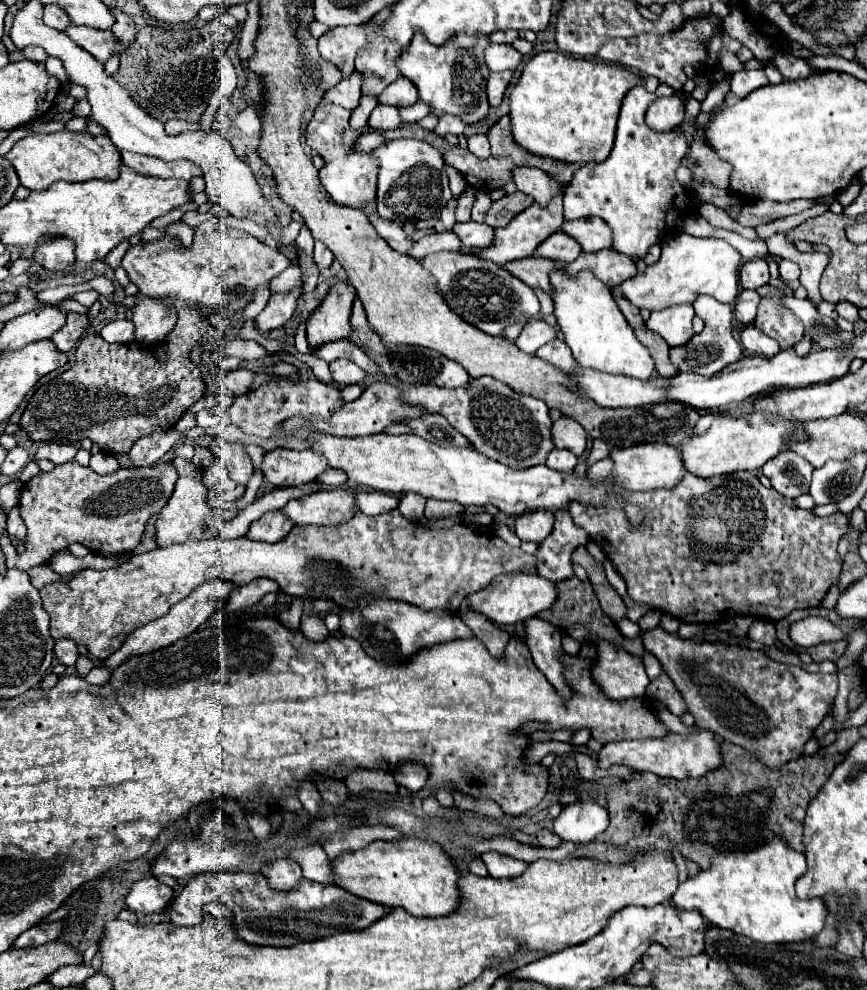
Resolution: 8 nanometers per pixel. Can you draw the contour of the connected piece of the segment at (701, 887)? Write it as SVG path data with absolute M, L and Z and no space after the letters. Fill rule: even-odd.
M781 840L739 854L717 856L709 870L687 878L673 894L681 910L699 910L705 920L719 928L735 930L753 942L787 944L817 938L825 930L827 906L823 900L801 900L795 894L795 882L805 874L805 856L789 850Z

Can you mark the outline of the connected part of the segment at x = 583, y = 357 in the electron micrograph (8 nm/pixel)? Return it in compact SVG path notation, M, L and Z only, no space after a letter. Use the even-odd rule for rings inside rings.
M559 264L559 270L551 272L551 284L555 286L553 314L575 360L581 366L593 370L649 380L655 372L655 360L649 350L635 338L635 330L631 330L629 322L623 318L611 290L603 286L603 282L599 282L591 272L581 272L577 278L571 278L563 272L563 266L565 264Z

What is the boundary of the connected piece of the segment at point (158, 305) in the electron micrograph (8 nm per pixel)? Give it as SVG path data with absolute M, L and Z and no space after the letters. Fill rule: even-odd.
M141 298L131 310L131 322L135 326L135 340L153 346L171 332L177 322L177 312L167 300Z

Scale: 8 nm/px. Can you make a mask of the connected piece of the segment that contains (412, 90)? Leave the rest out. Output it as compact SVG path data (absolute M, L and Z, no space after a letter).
M399 76L393 84L389 84L383 94L379 96L381 104L389 104L389 102L409 102L415 104L417 102L417 88L413 86L411 80L407 80L405 76Z

